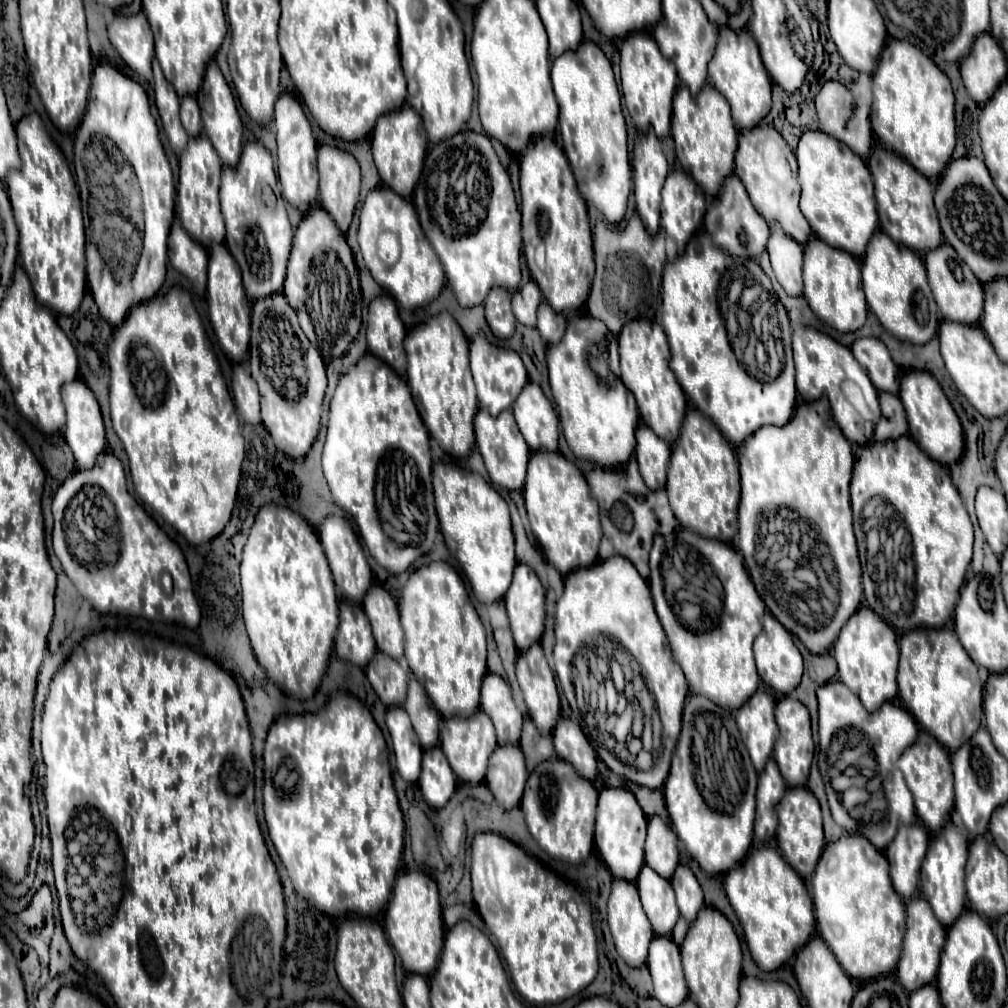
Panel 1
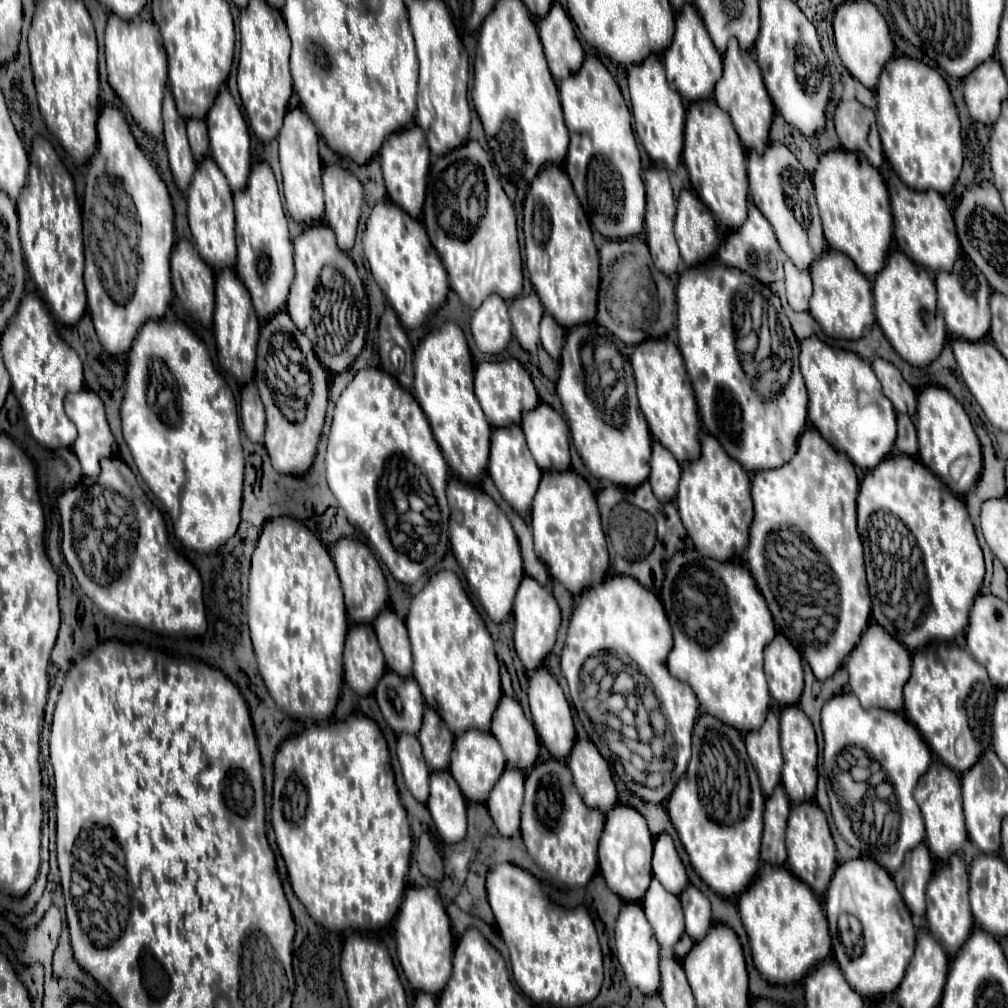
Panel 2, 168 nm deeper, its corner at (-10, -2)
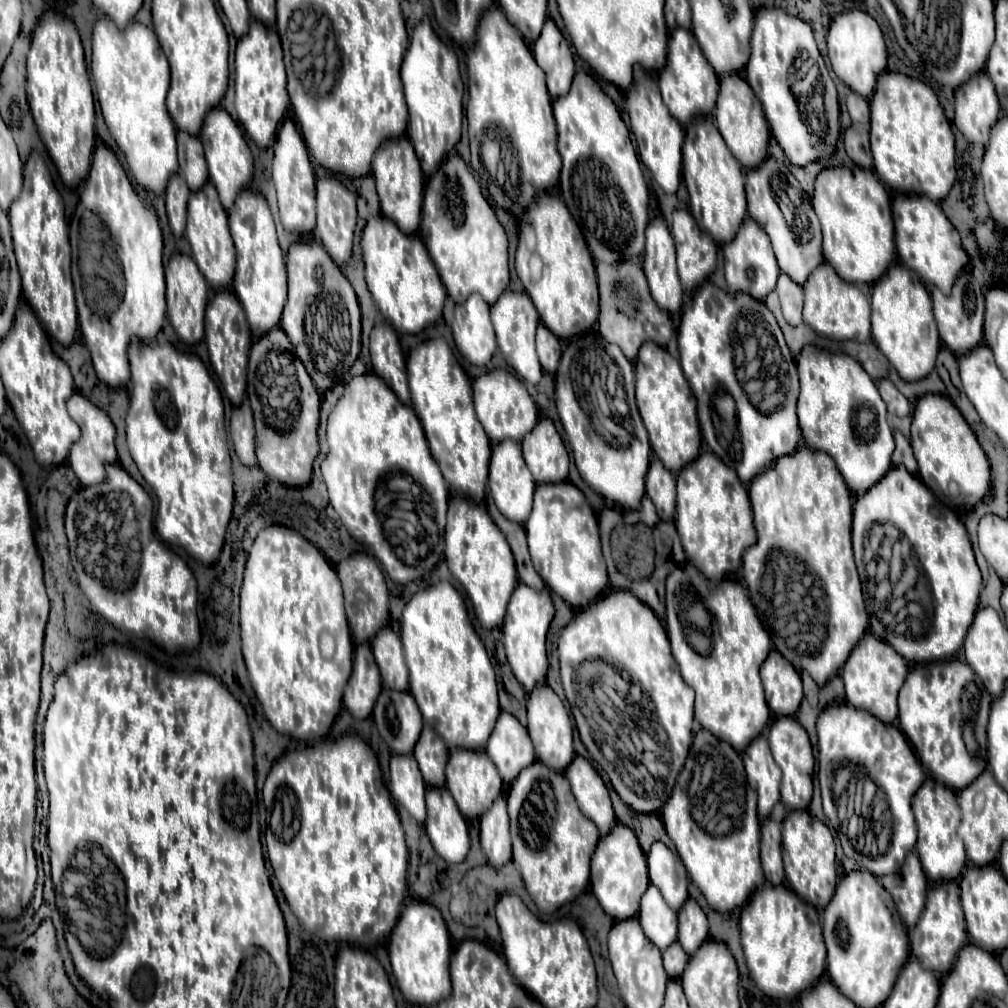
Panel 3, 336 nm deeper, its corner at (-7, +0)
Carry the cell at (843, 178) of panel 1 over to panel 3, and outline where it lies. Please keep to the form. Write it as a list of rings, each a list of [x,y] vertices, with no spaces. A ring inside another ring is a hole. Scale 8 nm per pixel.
[[[828,167],[824,171],[820,171],[818,179],[816,179],[816,187],[814,187],[814,195],[812,195],[812,207],[820,219],[820,225],[822,225],[822,237],[824,237],[824,259],[836,269],[838,277],[848,281],[848,283],[874,283],[878,281],[886,269],[890,267],[890,263],[894,261],[896,257],[896,249],[894,249],[894,221],[892,221],[892,209],[890,209],[890,195],[888,191],[884,189],[884,185],[878,181],[878,177],[872,173],[872,171],[864,171],[862,167]]]

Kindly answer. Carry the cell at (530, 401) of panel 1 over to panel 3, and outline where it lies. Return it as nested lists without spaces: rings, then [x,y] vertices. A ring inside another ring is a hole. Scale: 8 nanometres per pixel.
[[[538,421],[522,441],[522,455],[538,485],[566,481],[570,459],[552,421]]]

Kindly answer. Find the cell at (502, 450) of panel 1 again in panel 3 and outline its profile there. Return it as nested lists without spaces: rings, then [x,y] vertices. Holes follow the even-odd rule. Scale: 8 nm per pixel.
[[[502,441],[492,447],[488,487],[490,487],[490,493],[492,493],[500,513],[518,525],[524,525],[524,521],[528,519],[528,513],[532,511],[532,495],[534,495],[536,483],[534,483],[532,473],[528,473],[528,467],[524,465],[524,459],[520,453],[520,443]]]

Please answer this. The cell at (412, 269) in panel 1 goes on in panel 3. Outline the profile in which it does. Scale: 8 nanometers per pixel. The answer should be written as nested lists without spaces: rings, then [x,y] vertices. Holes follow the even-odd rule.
[[[382,215],[370,217],[362,235],[362,253],[366,285],[372,293],[372,299],[382,317],[398,333],[416,335],[440,319],[446,301],[446,289],[418,235],[404,235],[394,221],[388,221]]]

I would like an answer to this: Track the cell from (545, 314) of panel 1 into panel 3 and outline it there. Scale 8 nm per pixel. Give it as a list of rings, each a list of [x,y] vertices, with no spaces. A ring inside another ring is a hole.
[[[538,325],[536,351],[538,351],[538,357],[540,357],[542,369],[546,373],[554,375],[556,367],[558,367],[558,361],[560,361],[560,355],[562,355],[562,347],[560,347],[558,337],[552,331],[548,331],[544,325]]]

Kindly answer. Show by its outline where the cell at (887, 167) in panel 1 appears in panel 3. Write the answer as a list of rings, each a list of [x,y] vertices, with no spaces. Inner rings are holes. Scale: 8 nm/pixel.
[[[896,195],[892,209],[896,225],[896,251],[900,261],[908,269],[912,269],[920,277],[920,281],[924,281],[926,285],[936,285],[938,289],[944,289],[944,293],[948,293],[948,289],[952,289],[952,281],[956,281],[956,277],[968,265],[968,255],[962,247],[960,233],[942,213],[938,203],[930,201],[928,197]]]

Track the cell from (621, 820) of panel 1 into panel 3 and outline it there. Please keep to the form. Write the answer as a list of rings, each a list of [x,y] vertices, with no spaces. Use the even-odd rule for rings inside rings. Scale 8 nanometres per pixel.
[[[618,823],[610,831],[610,835],[606,835],[598,841],[598,847],[592,855],[590,889],[606,915],[610,915],[614,921],[624,921],[628,917],[638,915],[640,897],[644,895],[648,885],[650,885],[650,879],[648,879],[646,855],[640,849],[634,831],[628,829],[626,825]]]

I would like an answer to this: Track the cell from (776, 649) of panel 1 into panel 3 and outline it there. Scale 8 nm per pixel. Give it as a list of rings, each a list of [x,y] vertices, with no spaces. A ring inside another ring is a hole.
[[[772,649],[760,669],[760,675],[770,711],[776,717],[794,717],[802,701],[802,681],[794,667]]]

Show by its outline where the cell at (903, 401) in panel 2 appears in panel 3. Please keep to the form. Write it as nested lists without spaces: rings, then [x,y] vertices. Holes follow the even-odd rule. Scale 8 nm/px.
[[[882,379],[878,383],[878,391],[888,407],[888,415],[892,415],[892,417],[908,417],[910,415],[908,399],[888,379]]]

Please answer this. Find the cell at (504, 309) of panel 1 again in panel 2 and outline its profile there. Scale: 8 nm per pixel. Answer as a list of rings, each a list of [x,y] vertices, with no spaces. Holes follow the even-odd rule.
[[[489,295],[473,313],[471,331],[477,347],[483,353],[501,353],[513,339],[511,317],[505,299],[499,295]]]

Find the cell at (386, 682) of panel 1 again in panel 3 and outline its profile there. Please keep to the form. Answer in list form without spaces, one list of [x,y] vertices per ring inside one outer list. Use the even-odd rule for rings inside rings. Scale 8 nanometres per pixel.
[[[382,689],[372,719],[392,753],[412,753],[422,731],[422,717],[414,697],[408,691]]]

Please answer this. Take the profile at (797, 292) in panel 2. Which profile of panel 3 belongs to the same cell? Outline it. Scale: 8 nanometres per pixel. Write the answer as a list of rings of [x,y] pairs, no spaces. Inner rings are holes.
[[[788,275],[778,277],[778,297],[782,303],[782,313],[788,325],[800,325],[802,323],[802,287],[790,281]]]

